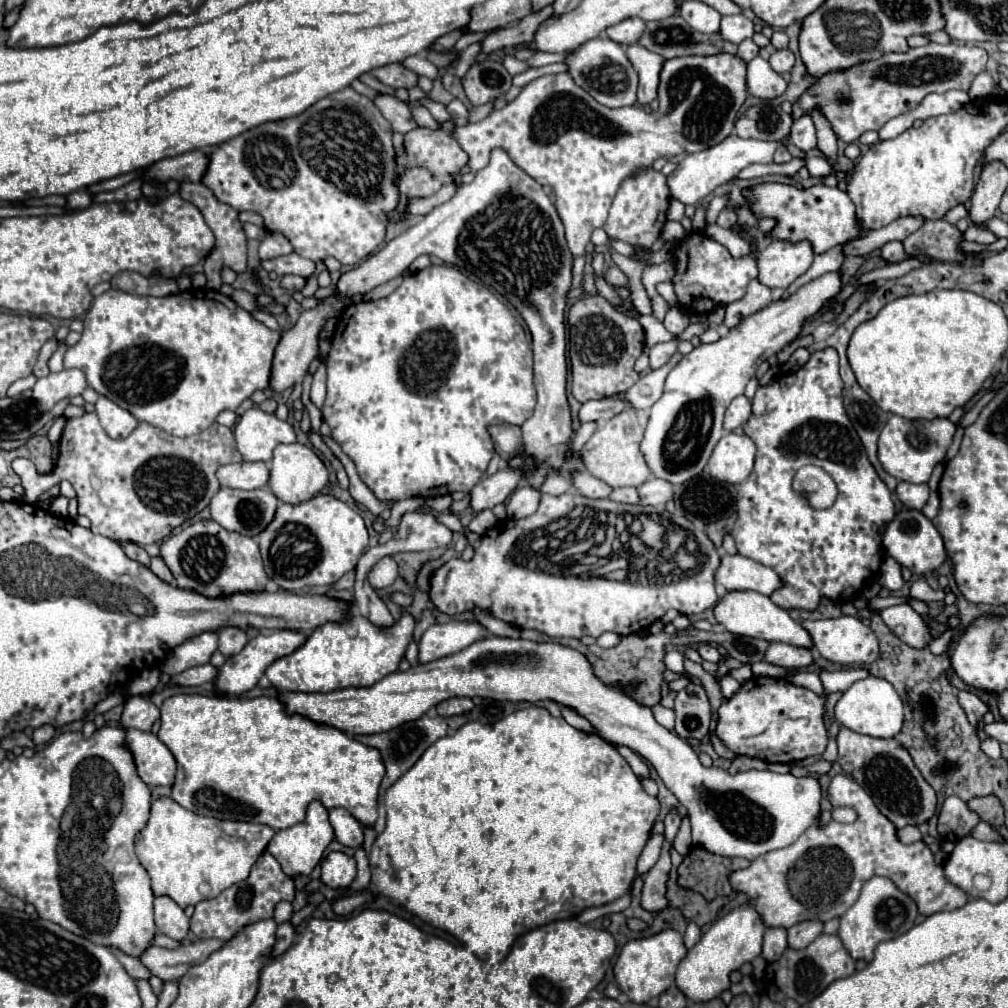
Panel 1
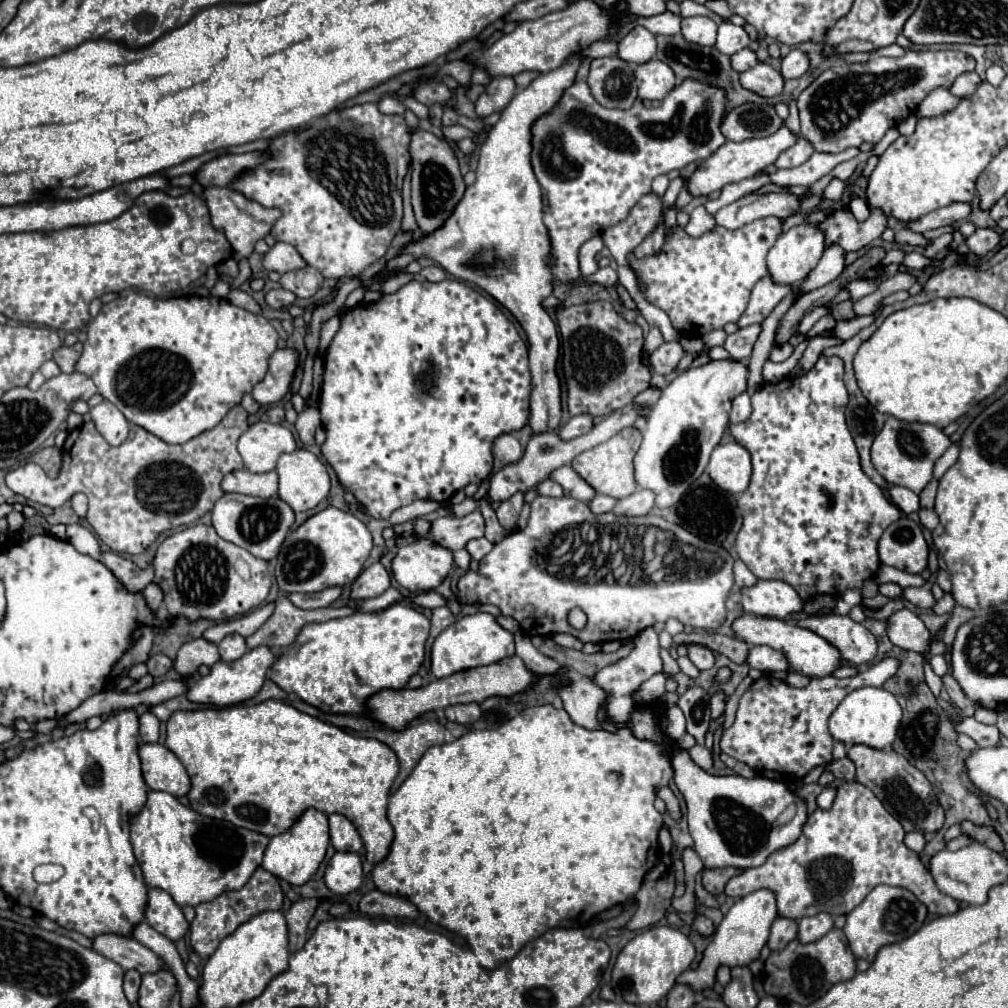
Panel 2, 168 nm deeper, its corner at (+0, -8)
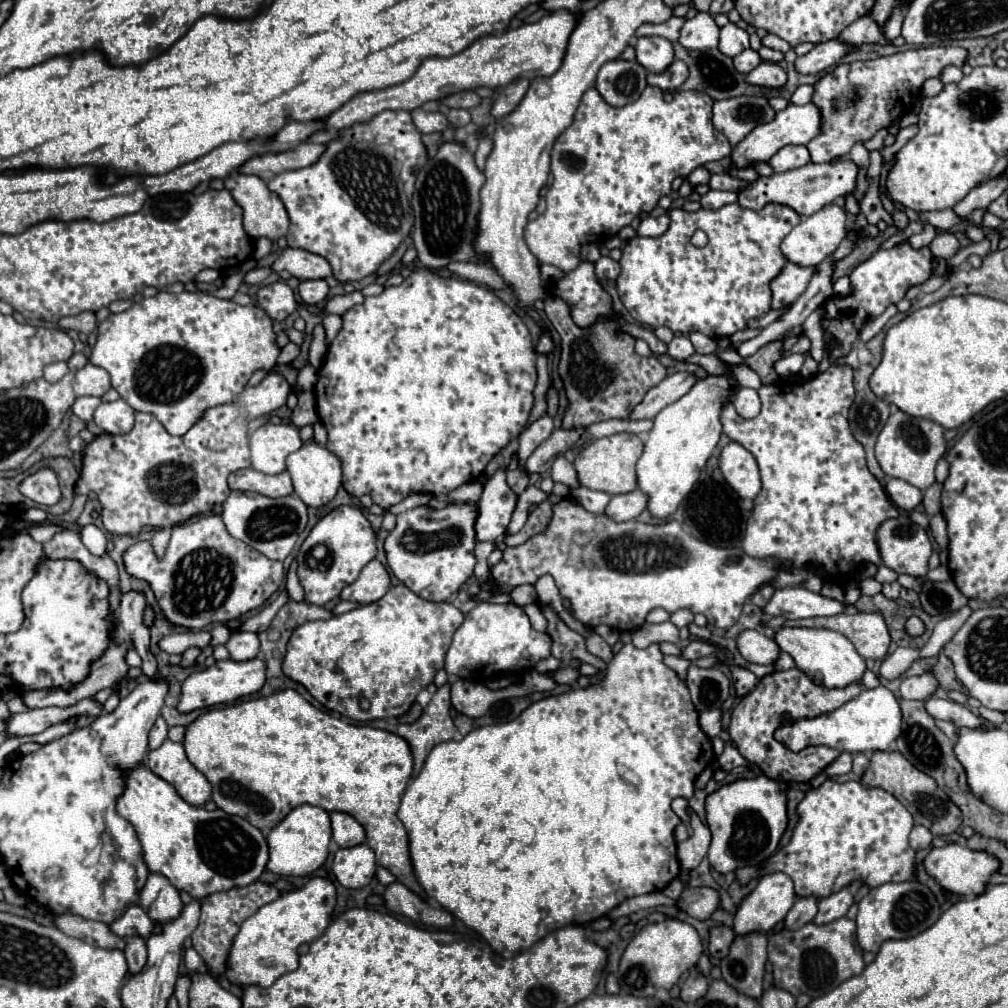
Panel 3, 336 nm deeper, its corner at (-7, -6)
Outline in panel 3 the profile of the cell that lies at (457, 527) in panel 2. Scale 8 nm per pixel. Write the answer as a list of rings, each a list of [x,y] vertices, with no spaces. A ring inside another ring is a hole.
[[[513,455],[505,469],[497,469],[485,483],[485,491],[477,501],[477,541],[501,539],[511,523],[511,515],[517,507],[517,495],[505,483],[509,469],[517,469],[517,455]]]

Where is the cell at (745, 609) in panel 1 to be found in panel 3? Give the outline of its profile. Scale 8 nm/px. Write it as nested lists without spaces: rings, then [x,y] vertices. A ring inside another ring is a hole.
[[[783,627],[777,631],[775,641],[785,649],[797,663],[797,667],[817,685],[839,689],[851,683],[861,683],[863,673],[867,671],[865,659],[855,651],[853,643],[837,631],[829,629],[803,629],[803,627]]]

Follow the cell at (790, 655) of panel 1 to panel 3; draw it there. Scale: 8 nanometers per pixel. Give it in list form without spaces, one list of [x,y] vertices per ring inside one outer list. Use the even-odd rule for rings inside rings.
[[[745,629],[739,633],[737,649],[745,661],[759,665],[773,665],[779,653],[779,645],[755,629]]]

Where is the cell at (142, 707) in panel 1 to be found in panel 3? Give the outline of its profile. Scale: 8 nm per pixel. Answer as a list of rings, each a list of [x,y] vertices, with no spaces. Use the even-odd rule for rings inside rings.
[[[159,717],[159,719],[155,721],[151,733],[149,733],[149,749],[157,749],[157,747],[167,739],[167,731],[169,731],[169,727],[167,727],[165,719]]]

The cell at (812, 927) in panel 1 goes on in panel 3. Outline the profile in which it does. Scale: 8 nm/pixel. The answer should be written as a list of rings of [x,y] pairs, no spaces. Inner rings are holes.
[[[843,887],[841,891],[819,901],[819,913],[813,921],[817,921],[817,925],[825,925],[829,921],[835,921],[847,913],[847,909],[853,905],[853,901],[855,899],[853,899],[849,887]]]

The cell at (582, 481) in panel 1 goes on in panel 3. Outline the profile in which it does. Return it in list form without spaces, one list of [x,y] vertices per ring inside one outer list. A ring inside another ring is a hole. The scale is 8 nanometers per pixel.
[[[559,455],[559,457],[555,459],[555,463],[553,463],[553,467],[551,467],[551,477],[553,477],[553,481],[565,483],[565,485],[571,487],[571,489],[579,487],[577,473],[575,473],[573,465],[571,465],[563,455]]]

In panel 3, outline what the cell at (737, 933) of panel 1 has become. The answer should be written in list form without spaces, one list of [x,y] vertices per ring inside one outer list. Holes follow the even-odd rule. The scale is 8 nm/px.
[[[767,873],[759,879],[757,887],[743,899],[733,929],[735,933],[769,931],[785,919],[795,903],[793,881],[785,873]]]

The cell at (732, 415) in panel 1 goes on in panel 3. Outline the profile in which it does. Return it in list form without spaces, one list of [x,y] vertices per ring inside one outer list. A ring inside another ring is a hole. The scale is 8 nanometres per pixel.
[[[739,387],[739,391],[735,393],[735,399],[733,399],[733,405],[735,405],[737,413],[745,419],[755,417],[761,411],[761,401],[759,401],[759,395],[755,389]]]

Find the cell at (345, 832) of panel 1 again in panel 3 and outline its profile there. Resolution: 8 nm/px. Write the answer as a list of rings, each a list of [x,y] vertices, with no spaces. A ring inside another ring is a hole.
[[[331,813],[331,827],[333,827],[333,841],[339,847],[353,847],[365,841],[363,827],[349,815],[349,813]]]

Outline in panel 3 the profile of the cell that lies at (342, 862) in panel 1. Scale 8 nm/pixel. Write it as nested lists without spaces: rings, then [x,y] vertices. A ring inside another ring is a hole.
[[[367,843],[339,849],[333,859],[333,875],[347,889],[359,889],[369,885],[377,871],[375,853]]]

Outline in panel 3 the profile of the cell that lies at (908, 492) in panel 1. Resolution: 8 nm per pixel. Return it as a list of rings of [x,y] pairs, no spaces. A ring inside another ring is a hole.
[[[887,479],[885,491],[887,491],[889,499],[893,501],[893,505],[899,509],[905,509],[905,511],[915,509],[923,499],[923,493],[903,479]]]

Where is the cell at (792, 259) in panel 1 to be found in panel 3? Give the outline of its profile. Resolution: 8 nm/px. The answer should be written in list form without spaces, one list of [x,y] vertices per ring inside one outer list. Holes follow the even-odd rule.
[[[827,205],[821,211],[817,211],[809,217],[803,217],[801,223],[783,239],[781,251],[789,261],[793,261],[797,265],[817,267],[829,253],[833,253],[833,249],[837,249],[837,245],[845,237],[845,233],[847,233],[845,223],[847,223],[845,209],[839,205]]]

